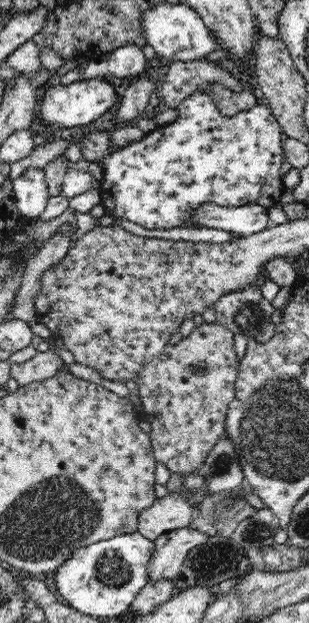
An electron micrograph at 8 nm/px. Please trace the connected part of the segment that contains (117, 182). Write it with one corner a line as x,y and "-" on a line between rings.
206,93
194,94
179,105
177,119
153,132
144,134
136,143
131,143
110,153
108,132
89,131
78,139
83,159
103,161
105,169
99,184
101,203
117,219
126,219
144,229
176,229
176,227
200,228
193,217
202,204
220,207
240,207
258,204
271,208
276,206
285,192
283,175
280,172
285,161
283,152
283,129
278,124
269,106
262,104
234,116
224,116
214,100

